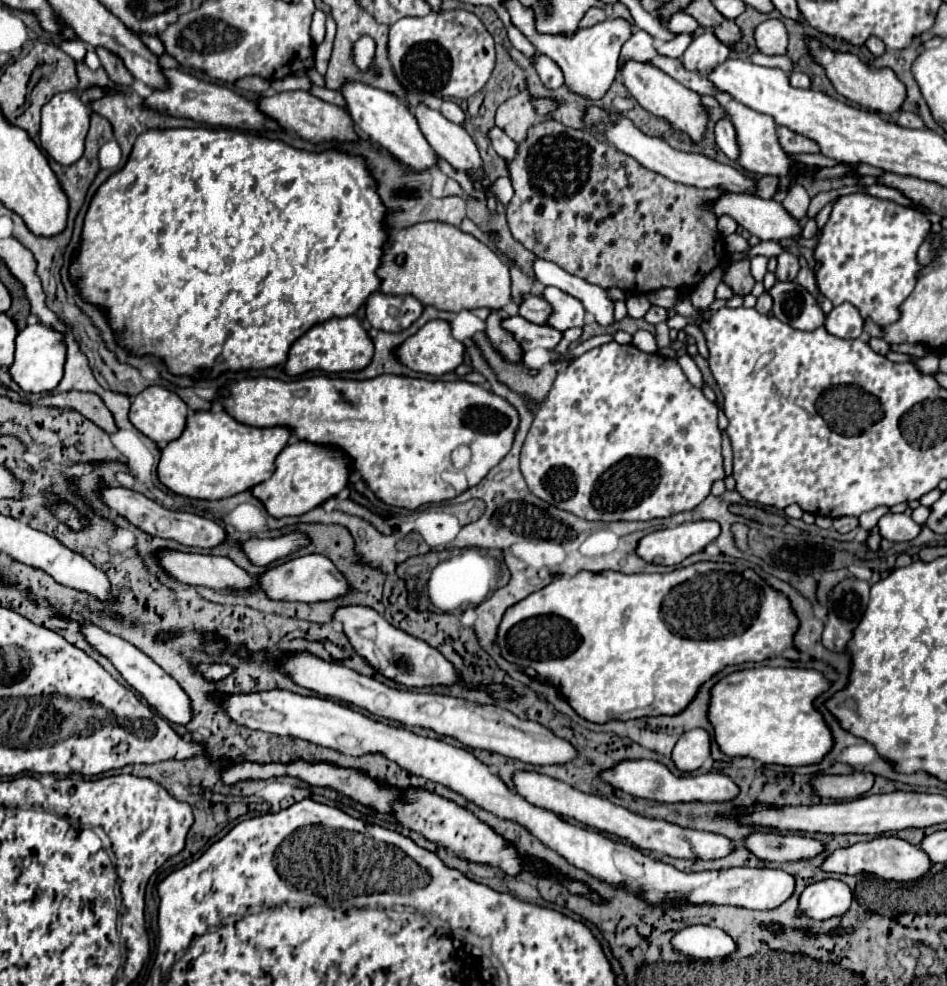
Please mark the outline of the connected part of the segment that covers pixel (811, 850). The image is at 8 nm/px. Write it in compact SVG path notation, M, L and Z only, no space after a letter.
M773 831L749 833L743 839L743 847L763 861L799 861L823 851L821 841L817 839Z

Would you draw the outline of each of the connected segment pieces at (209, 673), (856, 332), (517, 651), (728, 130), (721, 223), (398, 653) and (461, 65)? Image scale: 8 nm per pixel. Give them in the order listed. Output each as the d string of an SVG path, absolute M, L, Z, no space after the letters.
M197 663L193 669L199 671L205 679L209 679L213 683L217 683L233 673L233 667L227 663Z
M841 303L827 315L825 327L839 339L859 339L863 335L863 317L851 303Z
M695 563L683 569L675 569L669 573L653 573L653 575L625 575L617 571L581 571L575 577L557 577L553 583L543 587L541 591L531 593L523 601L519 601L515 607L507 609L507 615L503 617L497 633L497 643L501 647L501 655L519 665L523 671L533 669L537 675L545 675L553 681L553 685L559 689L559 693L571 703L571 707L577 711L579 717L591 721L591 723L605 723L609 719L637 719L637 717L651 717L651 715L679 715L685 711L685 707L695 699L699 693L699 687L707 683L711 677L721 673L729 665L741 665L747 661L765 661L771 657L781 655L785 649L793 645L795 631L799 629L799 619L791 607L791 601L781 591L773 589L765 579L761 579L753 569L739 569L731 563Z
M727 117L715 123L715 143L729 159L735 159L735 155L739 155L739 147L735 147L735 129Z
M723 215L720 218L718 218L717 228L718 228L719 234L723 238L735 233L737 230L737 227L738 227L738 224L736 223L736 221L728 215Z
M341 607L335 613L335 619L343 623L343 631L349 637L351 645L359 655L363 655L371 667L375 667L385 677L403 683L407 687L431 687L431 685L457 685L463 681L463 677L457 673L451 661L447 661L435 647L429 643L395 629L391 623L383 619L377 611L369 607Z
M465 9L453 11L431 11L425 17L403 17L391 25L389 31L389 59L393 65L393 73L403 85L403 89L417 99L427 95L435 95L439 99L467 99L475 95L489 79L495 67L495 43L491 33L479 21L477 15Z

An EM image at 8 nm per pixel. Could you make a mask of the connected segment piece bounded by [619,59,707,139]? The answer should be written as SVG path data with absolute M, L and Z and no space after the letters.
M631 59L621 65L619 73L623 75L623 85L639 101L641 107L647 107L647 111L651 111L653 115L667 119L671 123L671 127L687 131L687 135L691 135L691 139L703 139L703 131L707 127L707 115L705 115L705 109L695 91L683 87L679 81L675 81L673 77L669 77L667 73L663 73L661 69L657 69L651 63L641 63L641 61Z

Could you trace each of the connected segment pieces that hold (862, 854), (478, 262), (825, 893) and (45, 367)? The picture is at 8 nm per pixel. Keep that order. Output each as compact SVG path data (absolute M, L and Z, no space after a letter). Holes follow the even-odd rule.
M881 835L875 837L873 841L867 843L855 843L851 847L841 847L833 851L829 857L825 857L821 869L827 873L843 873L843 875L861 875L861 873L871 873L887 881L917 881L921 879L931 867L931 861L919 847L899 839L899 837L889 837Z
M417 223L393 233L385 249L379 277L383 279L381 293L413 295L423 305L441 311L459 313L477 307L497 311L511 303L509 267L479 239L463 235L461 229L447 227L447 223ZM399 253L405 255L403 265L395 263Z
M823 879L811 883L799 897L797 913L815 921L825 921L829 917L843 915L853 901L851 889L837 879Z
M35 323L35 325L27 325L17 335L15 361L9 367L9 373L11 373L13 381L19 383L19 387L23 391L29 391L29 393L53 391L59 385L59 381L63 379L65 359L67 359L67 345L65 345L63 333L53 329L53 327L49 327L49 325Z

